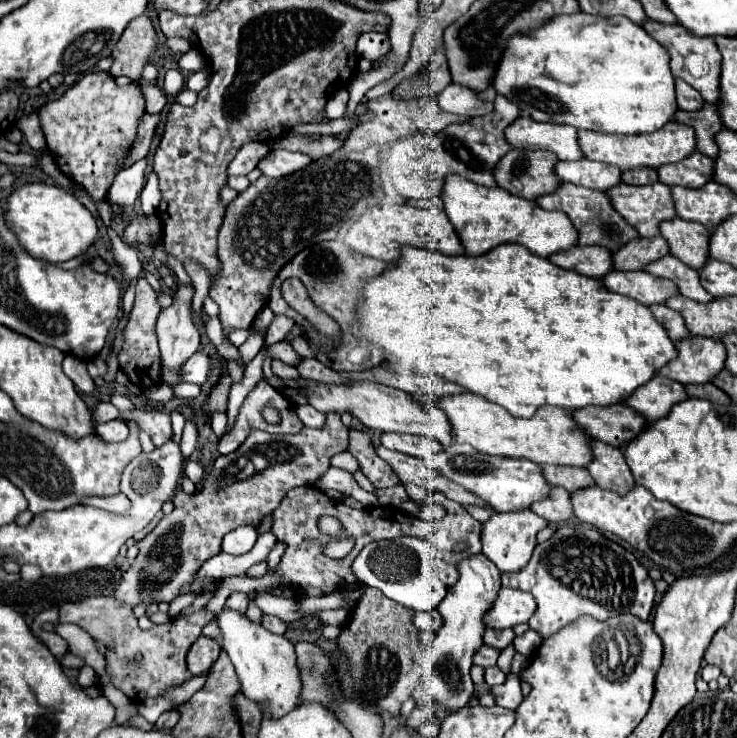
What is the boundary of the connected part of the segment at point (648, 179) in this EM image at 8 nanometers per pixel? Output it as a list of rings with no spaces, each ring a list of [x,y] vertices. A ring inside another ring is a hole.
[[[635,167],[631,171],[623,171],[621,181],[627,185],[651,185],[657,183],[657,171],[651,167]]]

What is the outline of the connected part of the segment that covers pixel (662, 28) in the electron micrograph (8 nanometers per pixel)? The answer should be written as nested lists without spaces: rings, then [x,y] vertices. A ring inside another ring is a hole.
[[[645,19],[645,23],[641,25],[661,47],[665,47],[665,51],[669,53],[671,61],[671,73],[675,77],[681,77],[683,81],[687,81],[691,87],[695,87],[705,101],[709,103],[717,103],[719,99],[719,67],[721,67],[721,55],[715,47],[715,41],[711,37],[693,37],[687,35],[687,31],[683,31],[683,27],[679,25],[665,25],[653,19]]]

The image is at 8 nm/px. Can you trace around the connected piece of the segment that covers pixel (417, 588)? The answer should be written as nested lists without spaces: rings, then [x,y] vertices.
[[[417,537],[375,541],[363,547],[363,551],[355,557],[351,571],[359,583],[379,589],[389,599],[405,607],[411,607],[413,611],[431,611],[447,595],[447,587],[437,575],[435,555],[437,555],[437,547]]]

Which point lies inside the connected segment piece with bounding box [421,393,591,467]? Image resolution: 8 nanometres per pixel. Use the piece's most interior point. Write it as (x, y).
(550, 436)

